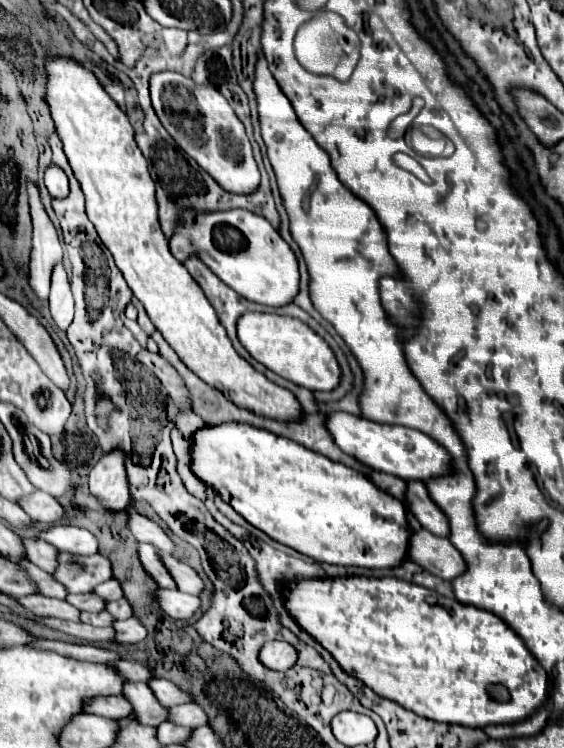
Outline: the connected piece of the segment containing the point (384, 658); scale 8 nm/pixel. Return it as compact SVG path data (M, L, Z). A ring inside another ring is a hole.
M342 577L288 583L284 601L300 627L328 649L346 673L420 717L480 729L488 725L512 725L532 717L548 699L548 675L526 649L524 641L490 611L444 597L430 603L430 595L428 589L394 577ZM490 685L502 685L508 691L508 701L494 699Z

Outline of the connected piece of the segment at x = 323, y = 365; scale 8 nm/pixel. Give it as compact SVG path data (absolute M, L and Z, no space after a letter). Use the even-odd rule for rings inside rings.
M246 313L240 317L236 327L238 339L246 351L276 375L310 391L334 391L340 385L342 369L336 361L334 351L306 323L272 313Z

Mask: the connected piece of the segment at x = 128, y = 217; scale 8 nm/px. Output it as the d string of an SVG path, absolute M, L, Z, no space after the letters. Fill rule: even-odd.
M46 51L44 71L46 103L74 177L86 195L86 213L154 327L192 373L232 403L266 419L298 423L302 405L296 395L272 383L236 353L204 291L188 269L172 257L158 223L154 179L134 141L134 129L126 113L80 61Z

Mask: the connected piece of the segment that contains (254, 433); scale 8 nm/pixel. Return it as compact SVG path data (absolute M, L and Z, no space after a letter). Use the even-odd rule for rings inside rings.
M222 423L204 427L192 441L192 471L206 485L220 491L222 499L230 503L248 523L264 531L268 537L298 553L328 565L364 567L364 569L392 569L408 559L410 525L406 521L406 507L396 497L380 491L370 477L326 459L320 453L288 441L286 437L272 435L270 431L256 429L244 423Z

